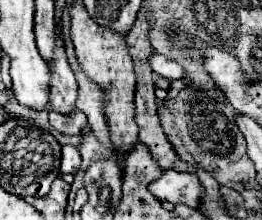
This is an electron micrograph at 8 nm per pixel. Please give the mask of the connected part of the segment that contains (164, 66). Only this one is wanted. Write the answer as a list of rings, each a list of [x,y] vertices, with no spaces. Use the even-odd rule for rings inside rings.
[[[153,54],[153,56],[149,58],[149,62],[151,62],[153,72],[157,72],[159,76],[163,76],[163,78],[167,78],[167,80],[179,80],[179,78],[183,78],[183,76],[185,76],[183,66],[181,66],[181,64],[177,64],[175,60],[167,58],[167,56]]]

